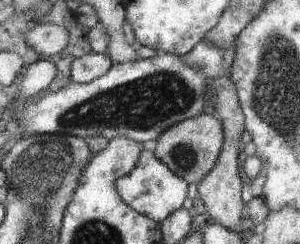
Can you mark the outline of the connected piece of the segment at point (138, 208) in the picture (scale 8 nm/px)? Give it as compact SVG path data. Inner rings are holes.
M145 148L141 150L139 160L129 175L115 182L115 190L123 202L131 206L138 214L159 223L182 208L187 198L188 186L189 184L183 178L176 176L173 170L169 170L153 152Z

